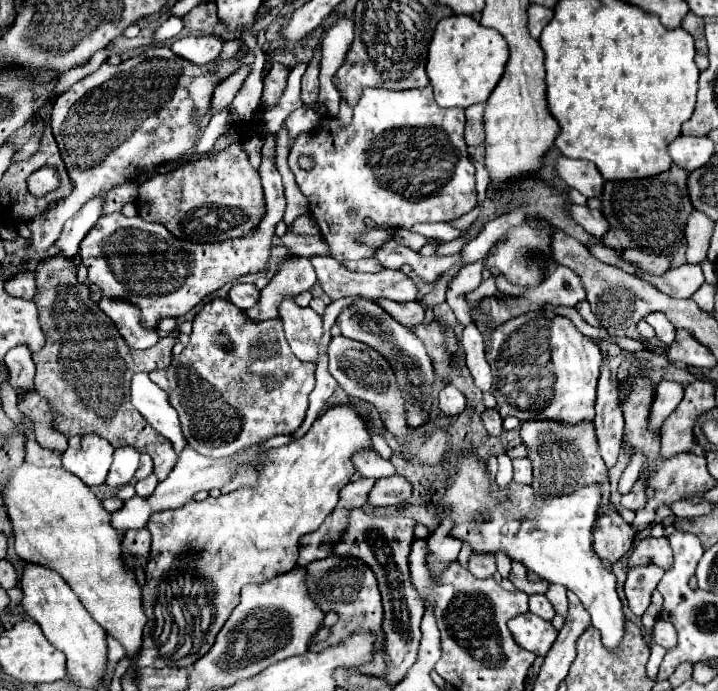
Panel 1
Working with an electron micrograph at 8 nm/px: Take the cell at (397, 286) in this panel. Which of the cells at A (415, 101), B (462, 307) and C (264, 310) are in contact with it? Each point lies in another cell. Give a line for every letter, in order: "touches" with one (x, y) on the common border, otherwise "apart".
A: touches (336, 258)
B: apart
C: touches (314, 269)

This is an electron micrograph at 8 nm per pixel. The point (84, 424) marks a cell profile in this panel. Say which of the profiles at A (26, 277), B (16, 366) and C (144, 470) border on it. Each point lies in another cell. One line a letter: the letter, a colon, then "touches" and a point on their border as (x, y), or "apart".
A: touches (36, 286)
B: touches (34, 372)
C: touches (151, 458)

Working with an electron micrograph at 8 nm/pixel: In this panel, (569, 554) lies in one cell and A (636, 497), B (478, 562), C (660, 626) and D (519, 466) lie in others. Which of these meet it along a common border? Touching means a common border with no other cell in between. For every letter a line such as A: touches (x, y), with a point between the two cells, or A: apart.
A: apart
B: touches (483, 551)
C: apart
D: touches (521, 483)

